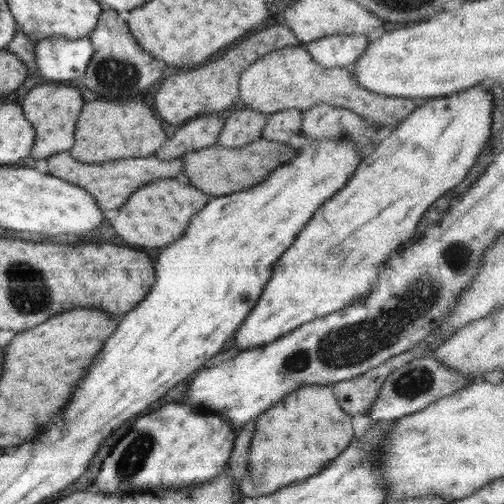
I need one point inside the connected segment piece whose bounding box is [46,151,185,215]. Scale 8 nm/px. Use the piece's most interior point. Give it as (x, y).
(111, 184)

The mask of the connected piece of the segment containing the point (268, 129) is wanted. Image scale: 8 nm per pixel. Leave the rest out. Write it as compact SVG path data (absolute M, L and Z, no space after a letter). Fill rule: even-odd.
M294 108L274 112L266 121L262 136L264 140L287 143L292 136L301 134L303 112Z

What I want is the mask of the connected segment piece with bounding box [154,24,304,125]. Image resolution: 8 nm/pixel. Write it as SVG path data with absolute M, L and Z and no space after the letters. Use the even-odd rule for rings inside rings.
M286 24L274 25L274 28L268 28L264 32L254 34L252 38L240 42L236 48L232 48L226 56L222 56L220 60L206 64L202 68L196 68L192 72L184 72L184 74L176 74L172 78L168 78L158 94L156 94L156 112L170 124L184 124L190 119L200 117L206 114L217 114L221 111L236 107L235 103L240 105L239 86L240 74L256 63L256 60L262 58L264 54L286 46L304 45L296 35L292 34L292 29Z

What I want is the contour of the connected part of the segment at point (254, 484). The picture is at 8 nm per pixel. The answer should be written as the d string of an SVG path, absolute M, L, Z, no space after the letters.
M302 385L288 393L269 410L260 414L256 420L256 428L252 435L252 443L250 443L245 484L240 486L242 497L258 497L266 495L268 492L276 492L281 487L315 475L332 458L336 458L342 450L346 450L354 439L352 417L339 406L332 387L328 385Z

